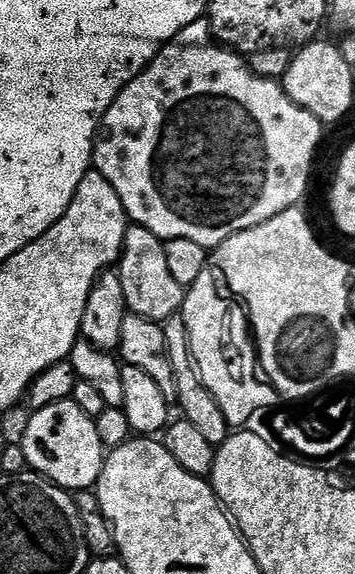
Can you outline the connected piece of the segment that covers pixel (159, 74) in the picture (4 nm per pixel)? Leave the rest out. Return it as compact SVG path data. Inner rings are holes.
M202 19L183 27L175 39L171 39L155 55L155 59L143 70L107 107L107 111L101 120L101 126L97 129L97 140L93 142L93 163L92 168L102 173L115 187L115 195L125 208L125 216L134 225L147 227L156 237L162 241L174 241L175 239L191 239L191 243L199 243L199 247L210 251L222 245L231 235L239 231L247 231L283 211L294 208L297 201L305 193L309 185L309 172L313 169L313 156L317 153L317 144L321 141L323 126L311 111L299 107L285 93L284 84L281 81L265 79L249 69L249 62L240 52L218 43L214 36L208 20Z

